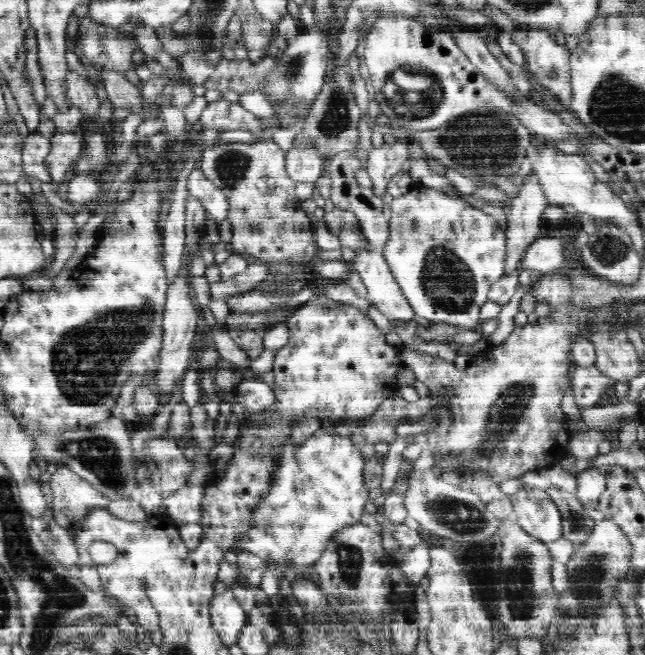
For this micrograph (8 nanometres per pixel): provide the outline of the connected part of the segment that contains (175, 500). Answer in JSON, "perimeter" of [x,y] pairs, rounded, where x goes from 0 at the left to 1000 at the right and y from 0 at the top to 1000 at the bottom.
{"perimeter":[[[290,739],[285,745],[279,745],[253,763],[257,785],[276,800],[309,798],[318,745],[319,739],[312,742]]]}

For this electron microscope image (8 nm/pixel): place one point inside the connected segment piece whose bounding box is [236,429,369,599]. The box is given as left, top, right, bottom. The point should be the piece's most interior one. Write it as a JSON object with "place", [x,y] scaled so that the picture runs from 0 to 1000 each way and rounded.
{"place":[493,747]}

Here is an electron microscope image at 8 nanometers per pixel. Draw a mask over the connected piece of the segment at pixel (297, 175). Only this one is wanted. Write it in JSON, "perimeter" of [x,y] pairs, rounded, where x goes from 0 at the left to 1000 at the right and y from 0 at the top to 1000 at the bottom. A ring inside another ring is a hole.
{"perimeter":[[[456,226],[443,231],[445,266],[456,279],[490,279],[501,263],[501,237],[490,226]]]}

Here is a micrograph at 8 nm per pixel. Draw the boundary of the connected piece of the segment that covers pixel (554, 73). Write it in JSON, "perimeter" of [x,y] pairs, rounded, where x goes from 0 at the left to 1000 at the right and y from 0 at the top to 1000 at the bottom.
{"perimeter":[[[805,41],[791,55],[817,85],[814,104],[823,115],[828,128],[854,144],[878,168],[885,168],[888,144],[882,99],[884,75],[876,67],[864,67],[848,46]]]}

